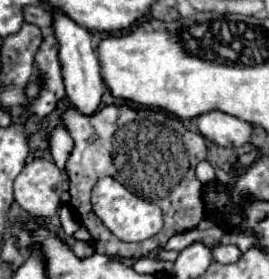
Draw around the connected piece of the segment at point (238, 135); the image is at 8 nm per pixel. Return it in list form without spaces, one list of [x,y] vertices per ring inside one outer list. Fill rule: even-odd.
[[[209,111],[195,117],[195,123],[205,139],[221,147],[241,147],[249,141],[253,127],[223,111]]]

